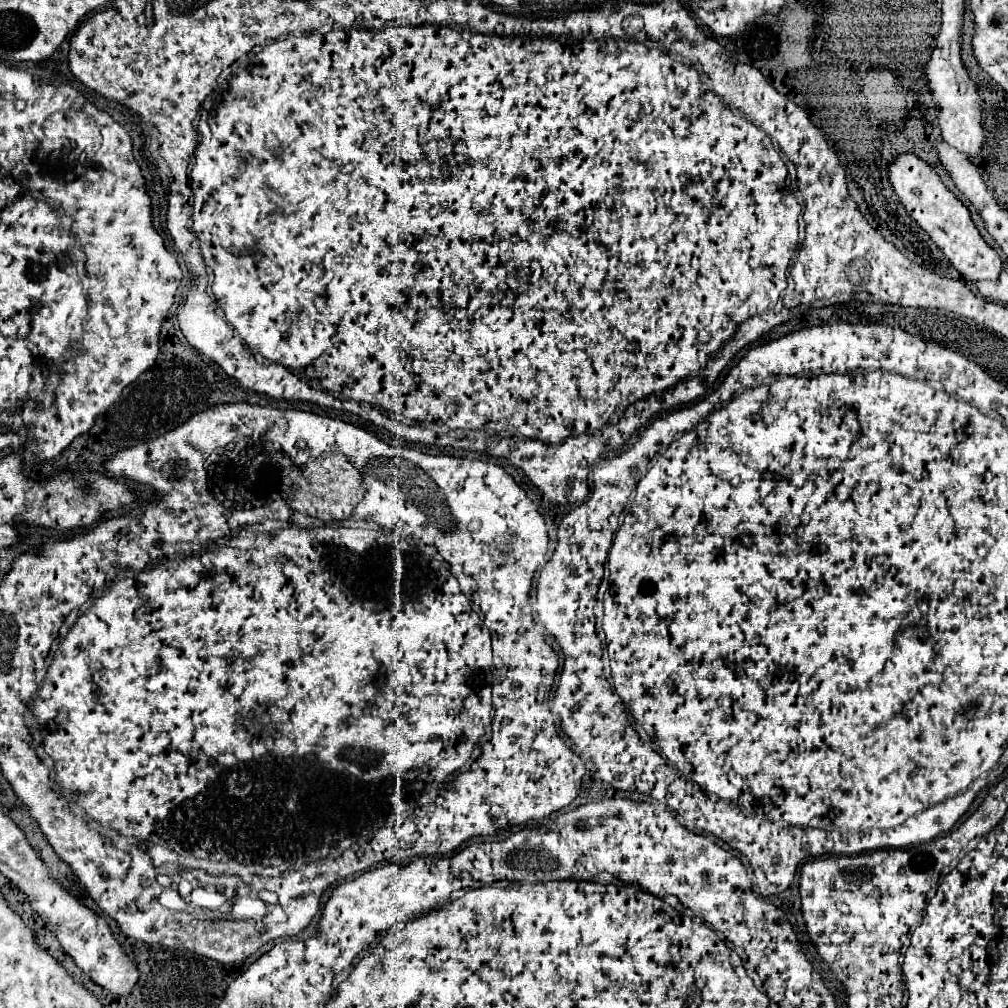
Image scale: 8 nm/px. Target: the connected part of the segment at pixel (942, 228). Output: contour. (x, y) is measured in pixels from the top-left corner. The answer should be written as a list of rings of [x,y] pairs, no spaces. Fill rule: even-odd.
[[[903,153],[889,169],[889,181],[905,205],[907,213],[927,231],[935,245],[945,253],[953,267],[967,281],[999,281],[1003,261],[999,253],[979,235],[969,209],[943,185],[939,175],[913,153]]]

